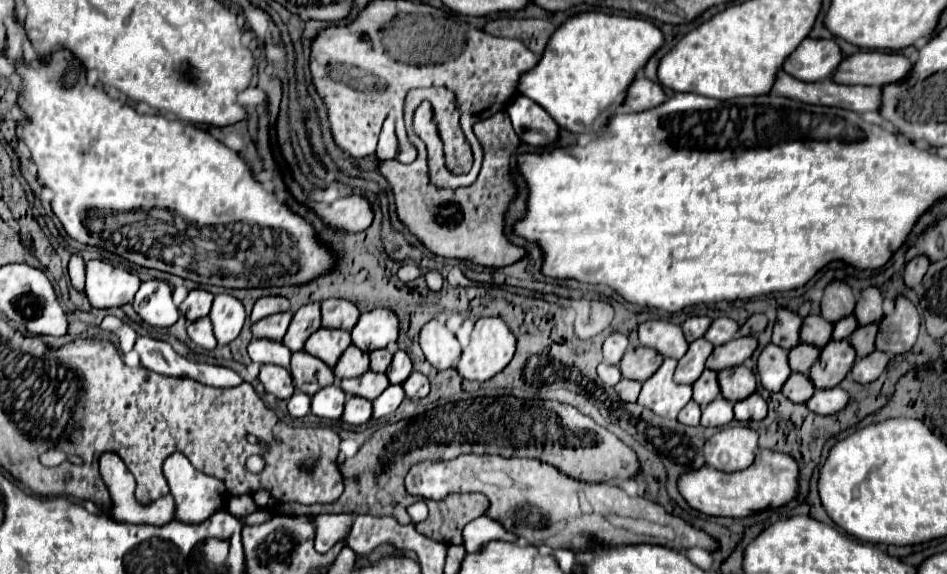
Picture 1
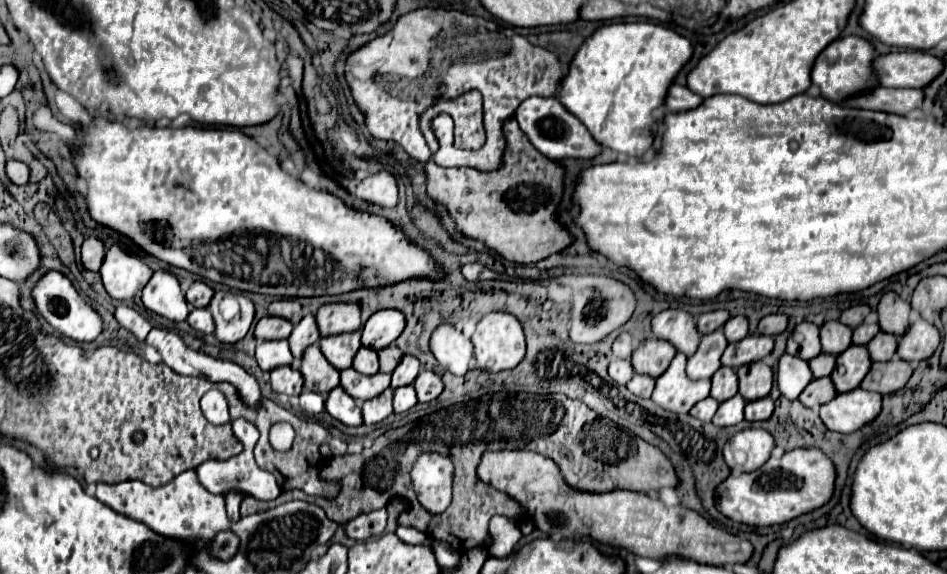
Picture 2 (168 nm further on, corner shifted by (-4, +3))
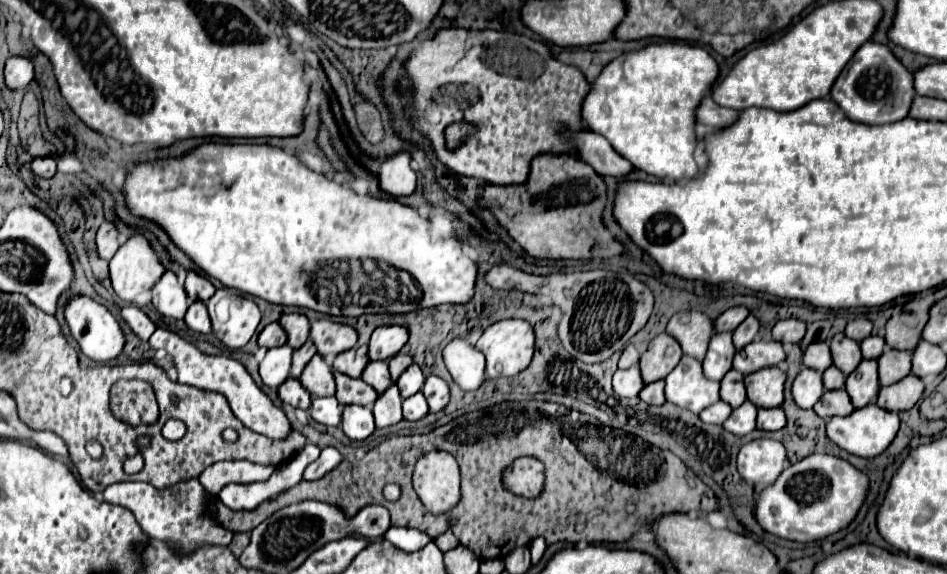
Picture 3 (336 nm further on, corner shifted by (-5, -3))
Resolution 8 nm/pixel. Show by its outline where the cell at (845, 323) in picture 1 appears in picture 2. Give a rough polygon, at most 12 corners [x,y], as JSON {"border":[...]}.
{"border":[[861,324],[853,330],[853,344],[867,346],[879,324]]}

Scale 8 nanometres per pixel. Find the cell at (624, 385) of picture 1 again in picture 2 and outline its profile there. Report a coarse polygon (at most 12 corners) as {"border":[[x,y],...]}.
{"border":[[635,374],[627,384],[639,398],[651,398],[655,378]]}

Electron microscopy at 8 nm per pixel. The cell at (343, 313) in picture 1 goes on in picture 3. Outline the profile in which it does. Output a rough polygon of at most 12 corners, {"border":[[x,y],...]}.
{"border":[[318,320],[310,338],[322,356],[336,356],[358,342],[346,324]]}

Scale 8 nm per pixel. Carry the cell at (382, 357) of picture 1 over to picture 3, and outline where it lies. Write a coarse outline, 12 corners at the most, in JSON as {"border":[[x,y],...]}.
{"border":[[406,354],[390,358],[392,382],[412,364]]}

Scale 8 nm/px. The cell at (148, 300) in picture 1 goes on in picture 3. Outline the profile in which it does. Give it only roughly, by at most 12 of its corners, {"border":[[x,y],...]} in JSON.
{"border":[[174,272],[152,288],[162,316],[184,320],[188,296]]}

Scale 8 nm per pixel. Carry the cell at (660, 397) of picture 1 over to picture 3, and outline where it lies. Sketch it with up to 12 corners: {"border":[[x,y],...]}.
{"border":[[692,356],[664,378],[666,402],[700,414],[720,400]]}

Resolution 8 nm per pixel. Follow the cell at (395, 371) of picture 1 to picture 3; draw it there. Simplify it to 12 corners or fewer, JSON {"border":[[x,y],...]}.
{"border":[[412,366],[396,380],[402,398],[424,384],[420,366]]}

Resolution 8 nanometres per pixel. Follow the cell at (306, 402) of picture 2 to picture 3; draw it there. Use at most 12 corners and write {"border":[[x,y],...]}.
{"border":[[334,396],[314,398],[310,416],[340,426],[342,404]]}

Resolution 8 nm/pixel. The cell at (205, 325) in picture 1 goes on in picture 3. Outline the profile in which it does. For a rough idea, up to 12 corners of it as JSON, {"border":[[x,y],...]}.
{"border":[[192,302],[184,322],[194,332],[210,334],[204,302]]}

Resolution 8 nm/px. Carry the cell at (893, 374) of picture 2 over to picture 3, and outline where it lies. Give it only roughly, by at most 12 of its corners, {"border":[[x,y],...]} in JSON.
{"border":[[914,374],[880,386],[876,404],[890,412],[920,400],[924,382]]}

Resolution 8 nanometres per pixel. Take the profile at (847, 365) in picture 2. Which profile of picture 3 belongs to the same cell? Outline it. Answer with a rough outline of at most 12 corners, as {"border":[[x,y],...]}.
{"border":[[862,360],[846,376],[854,408],[876,400],[880,382],[876,360]]}

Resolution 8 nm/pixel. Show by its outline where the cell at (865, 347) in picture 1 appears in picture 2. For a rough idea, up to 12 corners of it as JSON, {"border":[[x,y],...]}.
{"border":[[879,332],[867,344],[873,362],[895,358],[899,338]]}

